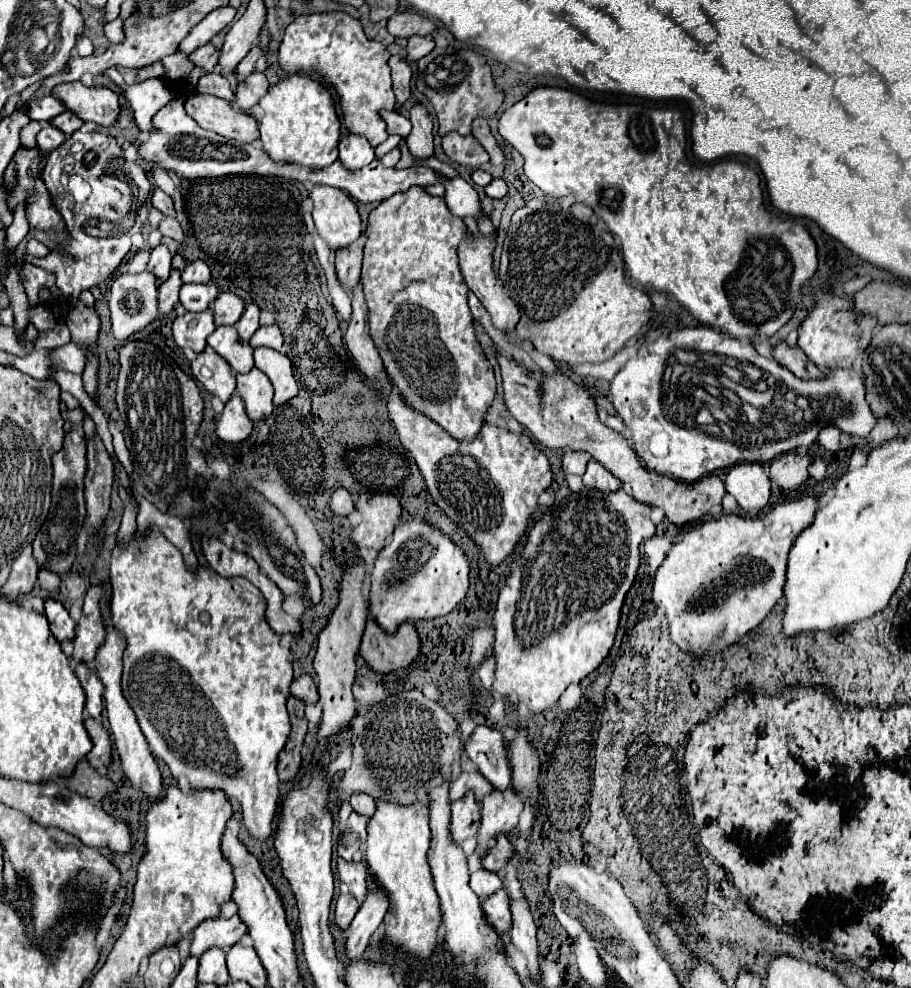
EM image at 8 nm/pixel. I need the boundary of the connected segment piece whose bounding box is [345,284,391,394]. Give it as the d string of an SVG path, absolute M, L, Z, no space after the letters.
M361 284L353 292L353 316L349 322L349 328L345 332L345 344L353 360L357 362L359 372L377 388L383 388L385 394L391 394L391 380L385 372L385 366L381 362L381 356L369 338L369 326L367 326L367 306L365 298L361 294Z

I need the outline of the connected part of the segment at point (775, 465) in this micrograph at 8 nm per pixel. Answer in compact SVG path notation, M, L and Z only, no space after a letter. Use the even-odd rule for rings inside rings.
M783 454L783 456L779 456L771 462L769 476L779 488L795 490L809 480L809 470L807 468L809 468L811 460L813 460L811 456L799 458L799 456Z

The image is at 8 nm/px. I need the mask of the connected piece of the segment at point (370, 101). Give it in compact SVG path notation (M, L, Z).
M311 14L295 18L287 30L279 48L279 68L285 74L315 74L321 82L331 84L339 94L341 122L349 134L357 134L377 146L387 140L387 124L381 118L381 110L395 110L395 94L391 88L389 50L369 40L363 34L361 22L343 14Z

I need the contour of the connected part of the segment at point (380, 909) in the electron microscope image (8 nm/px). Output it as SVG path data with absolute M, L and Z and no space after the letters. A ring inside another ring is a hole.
M373 890L365 902L361 904L359 912L355 914L349 930L347 930L347 942L345 942L345 958L359 960L367 948L369 936L377 930L377 926L383 922L383 916L387 912L387 896L383 890Z

